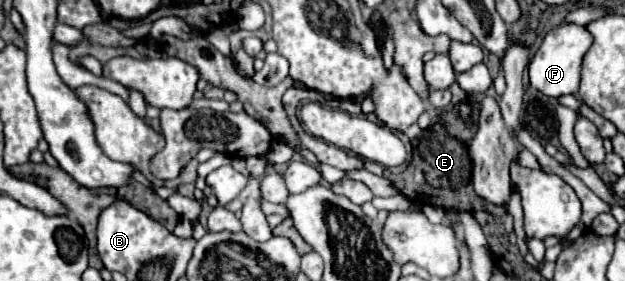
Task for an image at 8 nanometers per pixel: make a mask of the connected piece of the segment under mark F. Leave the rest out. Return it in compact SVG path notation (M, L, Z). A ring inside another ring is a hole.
M560 25L552 29L528 65L530 87L546 97L576 95L580 85L582 57L590 49L590 45L592 45L592 35L582 25Z

